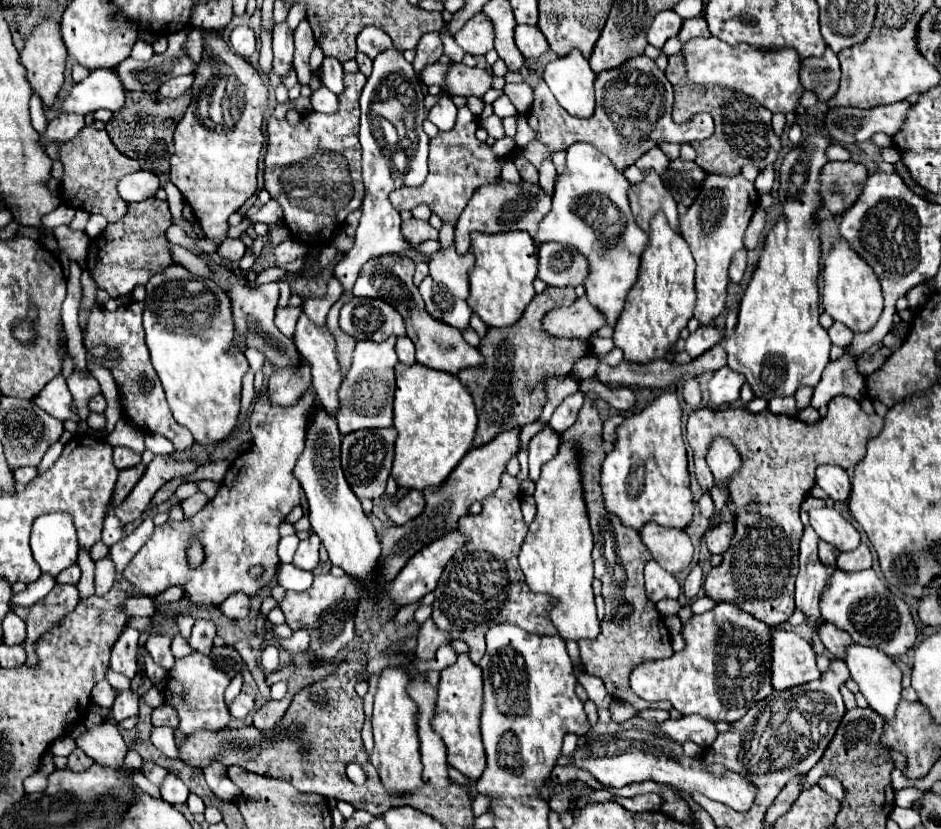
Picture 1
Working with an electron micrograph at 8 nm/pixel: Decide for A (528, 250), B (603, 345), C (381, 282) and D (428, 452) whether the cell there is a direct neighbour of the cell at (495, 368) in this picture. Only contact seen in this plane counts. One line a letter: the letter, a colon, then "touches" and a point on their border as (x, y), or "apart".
A: touches (518, 320)
B: touches (590, 345)
C: touches (475, 367)
D: touches (474, 408)

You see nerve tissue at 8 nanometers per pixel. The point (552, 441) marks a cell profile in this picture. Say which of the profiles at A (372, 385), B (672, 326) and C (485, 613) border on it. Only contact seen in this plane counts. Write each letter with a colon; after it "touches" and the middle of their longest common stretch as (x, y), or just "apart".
A: apart
B: apart
C: touches (528, 462)

